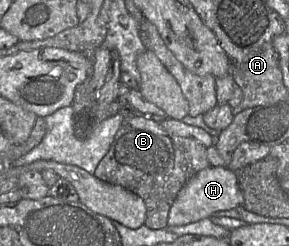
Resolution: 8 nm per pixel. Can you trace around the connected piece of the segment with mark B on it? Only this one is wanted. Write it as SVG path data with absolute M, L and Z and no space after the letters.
M134 117L124 118L94 175L141 197L146 205L145 226L158 230L168 227L169 210L180 189L192 176L209 166L206 147L199 141L171 134L158 121Z

